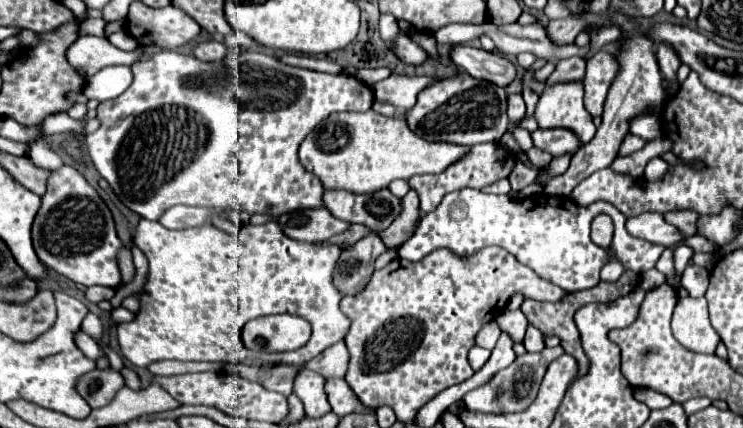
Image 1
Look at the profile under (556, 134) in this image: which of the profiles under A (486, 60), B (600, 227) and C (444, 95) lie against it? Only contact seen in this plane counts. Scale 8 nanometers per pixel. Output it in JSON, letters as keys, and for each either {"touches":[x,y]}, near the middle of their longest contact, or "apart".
{"A":"apart","B":"apart","C":"apart"}

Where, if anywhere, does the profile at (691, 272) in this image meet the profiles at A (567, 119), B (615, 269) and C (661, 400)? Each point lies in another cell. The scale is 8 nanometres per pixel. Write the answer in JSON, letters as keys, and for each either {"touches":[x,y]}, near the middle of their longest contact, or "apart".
{"A":"apart","B":"apart","C":"apart"}

